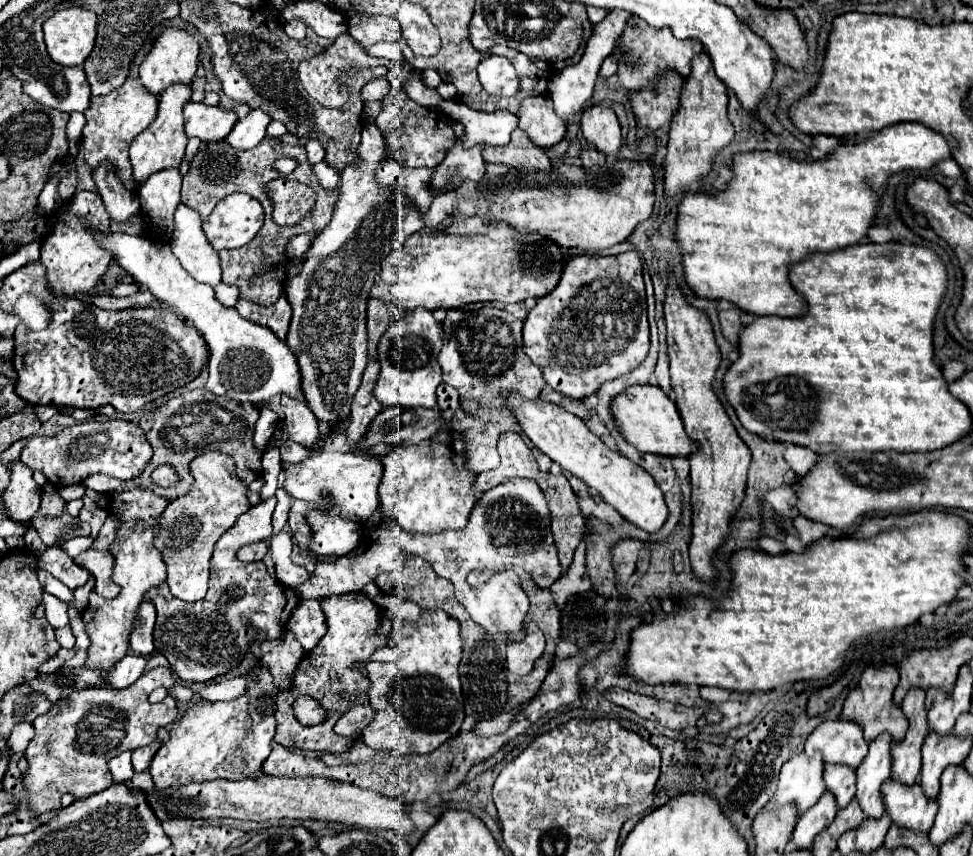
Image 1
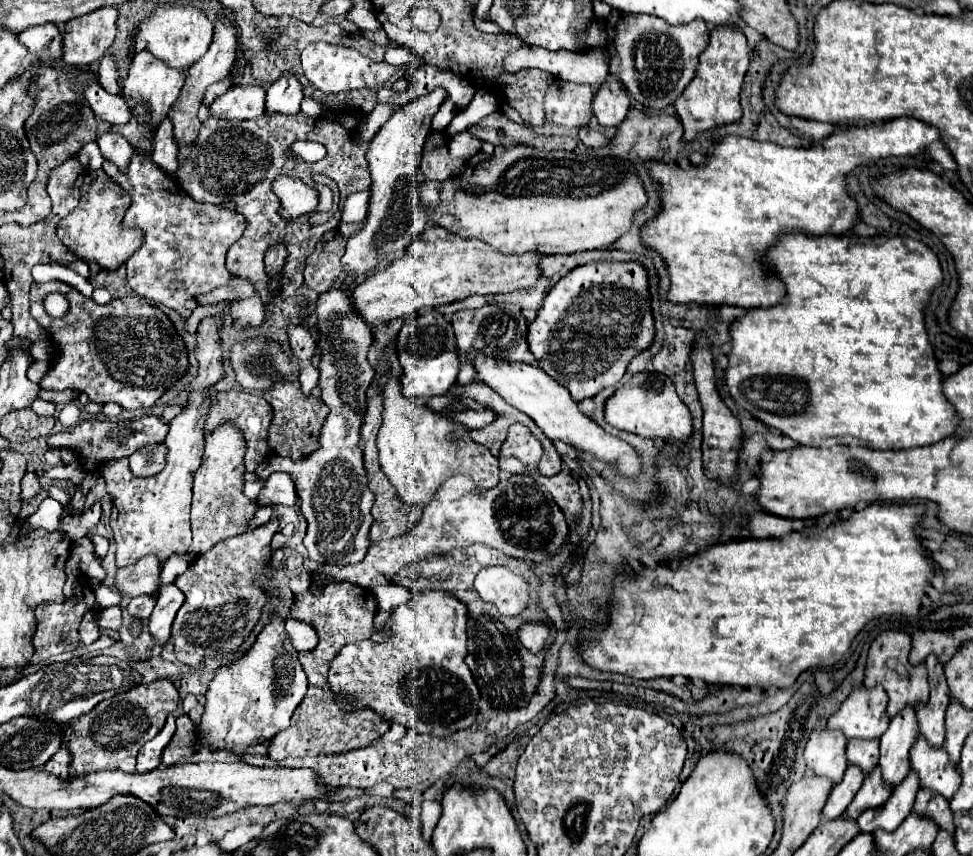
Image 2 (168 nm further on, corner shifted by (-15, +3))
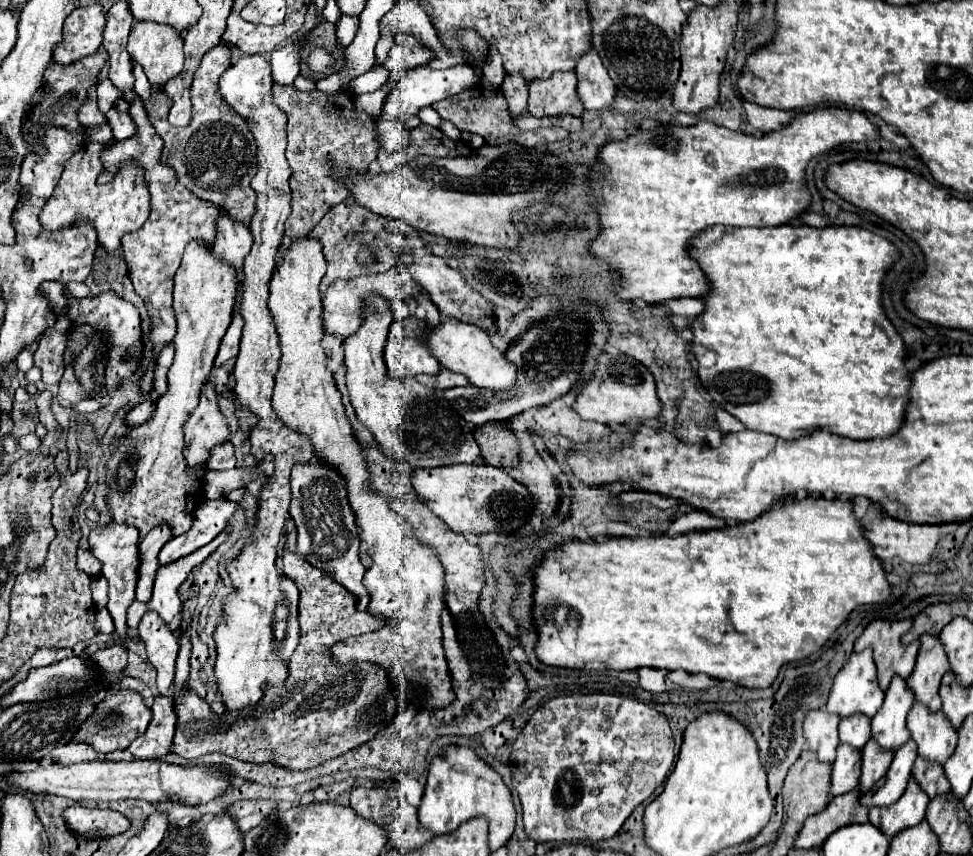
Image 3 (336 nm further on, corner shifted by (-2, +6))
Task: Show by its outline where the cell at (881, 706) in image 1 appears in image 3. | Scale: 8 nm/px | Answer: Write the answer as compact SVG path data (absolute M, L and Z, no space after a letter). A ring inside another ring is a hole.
M913 619L871 621L855 641L855 651L863 651L865 647L873 649L875 665L879 671L879 685L883 691L889 687L893 675L907 679L915 667L915 657L921 643L901 643L901 635L911 629L911 623Z

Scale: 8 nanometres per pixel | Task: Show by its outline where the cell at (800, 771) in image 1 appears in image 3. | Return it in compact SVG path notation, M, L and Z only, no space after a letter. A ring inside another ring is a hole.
M823 709L809 711L805 717L803 731L807 739L807 749L815 751L821 761L827 763L835 761L835 751L839 745L837 725L839 725L839 715L831 715Z

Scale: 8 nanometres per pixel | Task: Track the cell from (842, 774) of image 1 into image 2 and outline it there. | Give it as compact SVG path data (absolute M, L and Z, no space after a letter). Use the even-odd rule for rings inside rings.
M850 740L846 746L846 760L864 774L870 774L878 766L878 740Z

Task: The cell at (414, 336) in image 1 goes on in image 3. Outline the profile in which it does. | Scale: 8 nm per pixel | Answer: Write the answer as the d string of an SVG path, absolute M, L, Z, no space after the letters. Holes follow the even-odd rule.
M407 317L405 321L393 321L385 343L385 363L393 379L409 379L419 373L439 373L439 363L431 357L429 349L419 341L423 321Z

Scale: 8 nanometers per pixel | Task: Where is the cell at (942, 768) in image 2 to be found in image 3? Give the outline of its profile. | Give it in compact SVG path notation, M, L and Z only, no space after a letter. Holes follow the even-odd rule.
M915 703L907 715L907 727L921 757L943 765L955 751L957 731L951 731L951 725L943 719L941 711L931 715L923 703Z

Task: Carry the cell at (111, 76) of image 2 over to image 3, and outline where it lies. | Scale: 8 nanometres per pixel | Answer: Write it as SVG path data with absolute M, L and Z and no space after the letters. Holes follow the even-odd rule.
M103 83L103 85L99 85L99 87L97 87L99 111L101 111L101 113L107 113L121 95L123 95L123 93L121 93L117 87L113 87L113 83Z

